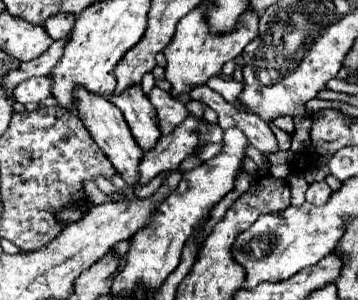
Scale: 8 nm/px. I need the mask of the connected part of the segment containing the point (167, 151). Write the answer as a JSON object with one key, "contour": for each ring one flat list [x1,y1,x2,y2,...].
{"contour":[[189,101,189,103,185,103,185,107,187,107,189,115,187,115,187,119,181,123,181,127,175,127,169,135,161,135,161,137,159,137,159,141,155,143,155,147,153,147,151,151,145,151,145,153,143,153,141,163,139,163,139,179,137,179,137,183,127,185,127,183,121,179,121,175,119,175,119,173,115,173,115,175,111,177,111,183,119,189,119,193,109,195,109,197,111,197,111,201,121,201,127,193,133,193,133,191,137,191,137,189,145,187,145,185,147,185,153,177,157,177,157,175,161,175,161,173,167,173,167,171,175,171,175,169,179,167,179,163,181,163,187,155,191,155,191,153,195,151,197,141,199,141,197,127,199,127,199,125,201,125,201,121,203,121,205,105,203,105,201,101]]}

